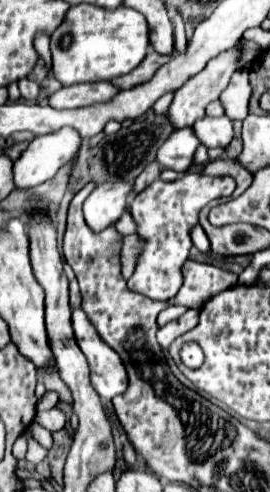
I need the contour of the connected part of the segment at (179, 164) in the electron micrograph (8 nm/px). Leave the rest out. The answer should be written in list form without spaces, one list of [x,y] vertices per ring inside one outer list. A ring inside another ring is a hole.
[[[191,128],[175,130],[157,150],[157,162],[163,168],[171,168],[175,172],[187,172],[193,166],[193,154],[197,146],[199,140],[191,132]]]

